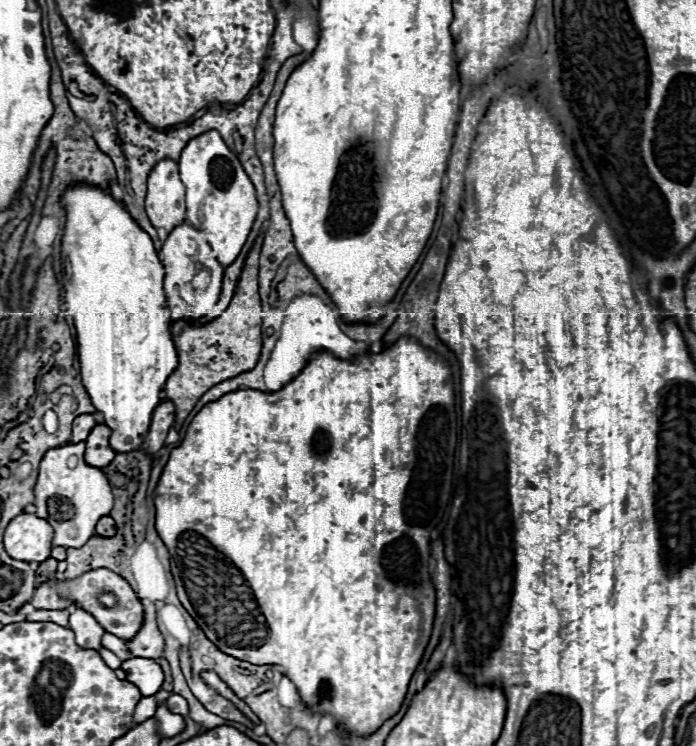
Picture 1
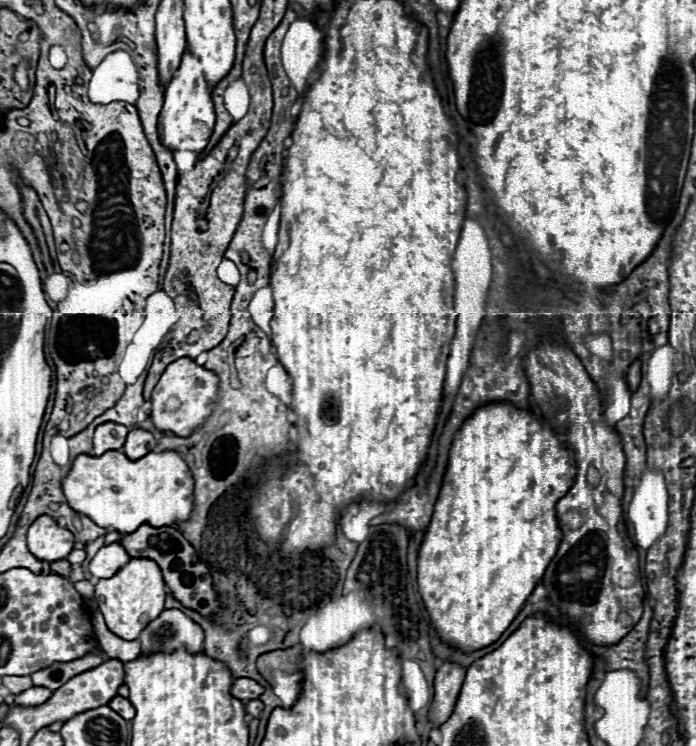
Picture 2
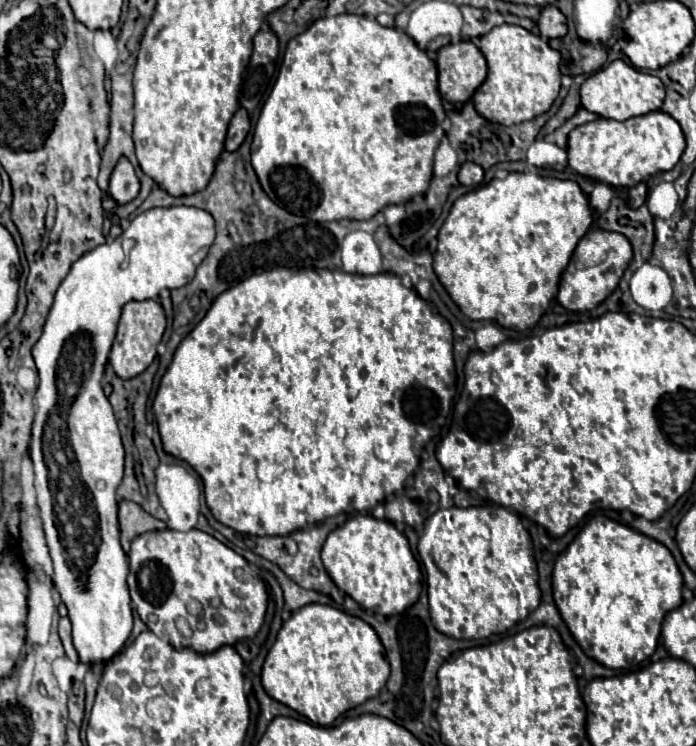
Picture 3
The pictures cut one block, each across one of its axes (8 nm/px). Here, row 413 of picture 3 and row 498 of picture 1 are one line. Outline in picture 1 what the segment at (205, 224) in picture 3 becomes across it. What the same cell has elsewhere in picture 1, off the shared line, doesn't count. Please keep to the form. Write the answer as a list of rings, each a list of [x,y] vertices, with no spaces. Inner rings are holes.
[[[64,444],[58,448],[50,448],[38,470],[38,482],[34,486],[34,506],[36,514],[44,518],[52,528],[54,528],[54,546],[64,546],[64,548],[80,548],[82,544],[88,542],[88,538],[94,536],[94,528],[102,516],[108,516],[114,504],[114,496],[110,490],[110,484],[100,468],[94,468],[84,462],[84,444]]]

